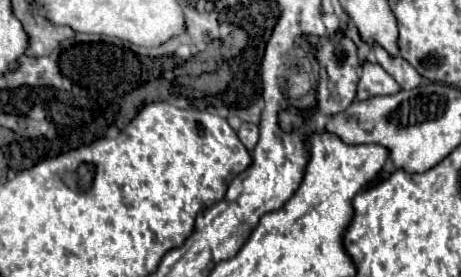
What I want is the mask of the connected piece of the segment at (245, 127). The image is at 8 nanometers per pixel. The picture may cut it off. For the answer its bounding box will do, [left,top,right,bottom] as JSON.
[238,123,260,151]

